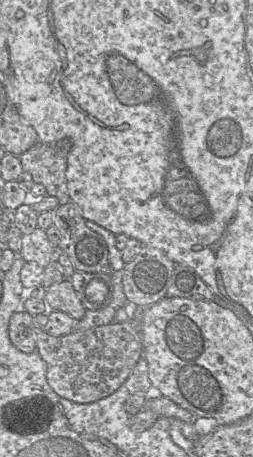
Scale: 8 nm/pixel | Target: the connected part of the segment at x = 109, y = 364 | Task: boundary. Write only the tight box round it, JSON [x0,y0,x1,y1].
[34,321,142,404]

